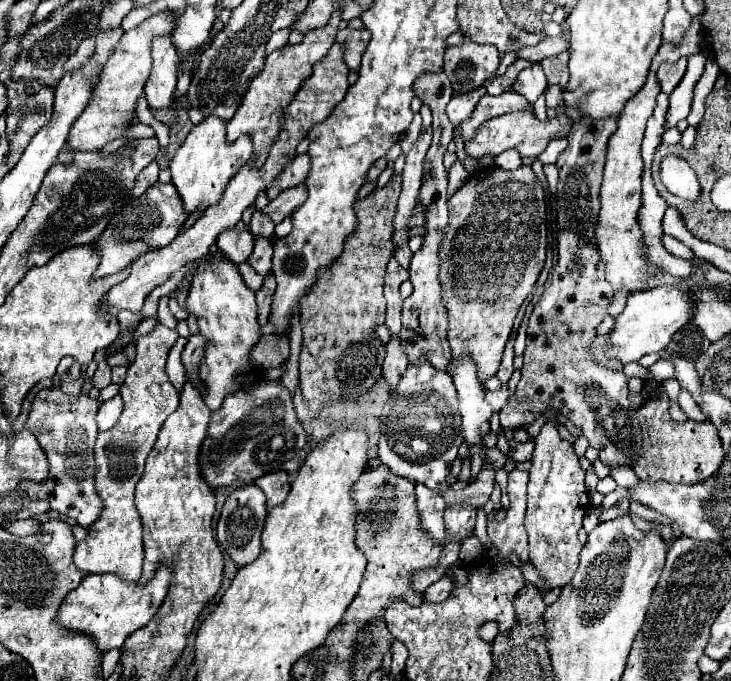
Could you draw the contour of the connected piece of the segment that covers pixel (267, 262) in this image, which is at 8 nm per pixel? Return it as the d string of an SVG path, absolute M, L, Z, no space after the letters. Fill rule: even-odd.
M255 239L253 255L249 257L249 265L263 277L271 275L271 257L273 257L273 245L265 239Z

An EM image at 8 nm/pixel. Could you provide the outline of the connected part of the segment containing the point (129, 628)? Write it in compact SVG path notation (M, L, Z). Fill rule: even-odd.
M157 569L157 577L153 577L153 581L149 581L149 585L145 587L139 587L137 583L129 585L127 581L121 581L121 577L113 577L111 573L85 577L81 585L63 599L57 613L57 625L61 625L61 629L67 631L89 635L101 653L121 649L125 639L133 631L145 627L157 613L161 601L165 599L167 585L169 585L167 569Z

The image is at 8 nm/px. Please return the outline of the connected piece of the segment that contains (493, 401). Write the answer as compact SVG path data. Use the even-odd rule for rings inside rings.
M503 385L499 391L487 391L485 393L485 401L489 403L489 405L493 405L493 409L497 411L497 409L501 409L503 405L505 405L505 399L507 399L507 385Z

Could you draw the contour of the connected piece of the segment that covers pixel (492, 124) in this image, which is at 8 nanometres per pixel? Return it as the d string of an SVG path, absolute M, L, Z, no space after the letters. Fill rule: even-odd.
M509 113L509 115L501 115L495 117L491 121L485 121L477 133L465 141L465 153L471 159L481 159L485 155L499 155L507 149L517 149L521 157L539 157L547 143L551 139L557 137L565 137L571 129L571 119L569 117L555 117L555 119L547 119L547 121L539 121L533 113Z

